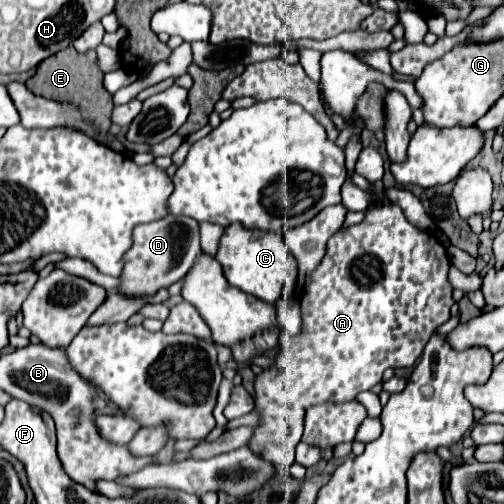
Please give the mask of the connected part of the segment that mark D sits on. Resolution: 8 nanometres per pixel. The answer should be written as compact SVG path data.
M164 216L162 220L154 220L148 224L138 224L132 230L132 246L124 254L124 268L120 274L120 286L118 292L122 296L152 296L160 288L168 288L170 284L178 282L180 276L184 276L196 262L196 256L202 252L200 248L200 234L198 234L198 222L192 218L182 216Z

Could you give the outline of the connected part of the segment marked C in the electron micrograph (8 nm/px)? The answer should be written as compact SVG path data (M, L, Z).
M230 224L228 228L224 228L224 234L220 236L216 260L222 264L224 276L232 286L264 302L274 304L278 298L292 296L294 292L296 272L298 272L296 260L286 248L282 234L250 230L250 228L244 228L242 224Z

